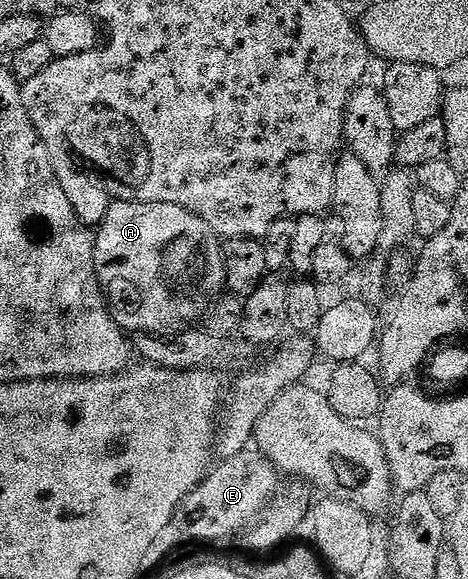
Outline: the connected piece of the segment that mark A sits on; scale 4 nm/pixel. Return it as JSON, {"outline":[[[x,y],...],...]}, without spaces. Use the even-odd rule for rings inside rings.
{"outline":[[[133,200],[113,201],[94,237],[94,261],[102,295],[110,305],[116,323],[130,334],[150,332],[153,336],[167,338],[195,327],[226,288],[226,271],[222,268],[223,247],[223,241],[210,229],[208,222],[204,222],[204,218],[180,206],[139,204]],[[166,264],[171,272],[167,280]],[[174,287],[190,296],[174,296],[170,289]]]}

